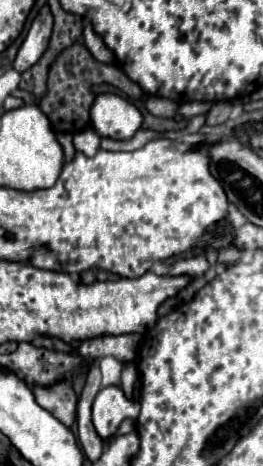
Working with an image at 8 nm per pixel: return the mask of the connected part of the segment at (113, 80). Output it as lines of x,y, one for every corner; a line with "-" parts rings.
76,43
76,45
68,47
52,65
50,77
48,77
48,93
40,101
40,109
50,119
54,131
74,135
74,133
80,133
80,131
92,127
90,107
96,99
92,85
98,85
98,83
110,83
110,85
122,89
130,99
144,99
146,97
146,93
134,81
130,81
118,65
106,65
106,63
100,65
82,43

